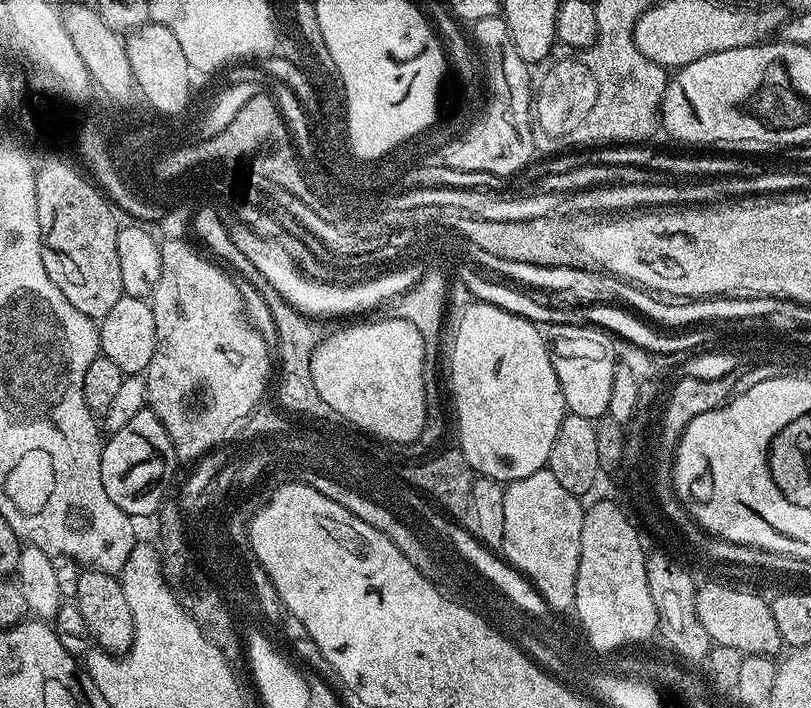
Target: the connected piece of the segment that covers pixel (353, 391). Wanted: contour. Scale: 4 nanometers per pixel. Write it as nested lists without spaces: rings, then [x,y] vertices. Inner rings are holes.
[[[391,318],[392,320],[372,320],[369,324],[362,322],[353,323],[353,332],[340,332],[338,338],[328,340],[324,344],[324,348],[316,351],[317,357],[316,378],[318,392],[323,394],[324,398],[332,404],[335,409],[344,411],[351,420],[364,428],[372,428],[372,433],[380,436],[393,436],[393,438],[411,438],[414,430],[422,432],[424,424],[428,420],[428,411],[426,410],[426,390],[424,389],[424,364],[425,353],[424,343],[422,342],[422,334],[418,334],[415,326],[410,326],[410,322],[399,318]]]

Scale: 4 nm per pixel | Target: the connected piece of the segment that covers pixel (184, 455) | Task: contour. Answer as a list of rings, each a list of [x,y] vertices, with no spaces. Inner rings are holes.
[[[183,238],[165,240],[160,245],[162,278],[158,278],[158,286],[150,297],[156,345],[146,379],[148,404],[166,426],[177,461],[196,462],[217,451],[222,446],[219,444],[229,442],[234,421],[240,420],[252,404],[257,405],[257,397],[269,391],[268,375],[274,372],[274,356],[272,362],[272,356],[268,353],[269,341],[251,326],[245,316],[238,284],[219,268],[219,263],[213,262],[207,255],[199,256],[187,242]]]

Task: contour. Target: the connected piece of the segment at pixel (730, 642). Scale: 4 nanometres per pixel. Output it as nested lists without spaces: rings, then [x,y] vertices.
[[[708,582],[696,592],[695,610],[706,634],[715,645],[736,648],[746,656],[771,657],[783,647],[771,603],[748,590]]]

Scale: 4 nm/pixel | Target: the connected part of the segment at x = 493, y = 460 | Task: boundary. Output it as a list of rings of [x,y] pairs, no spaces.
[[[479,302],[470,304],[456,324],[450,354],[454,364],[454,390],[450,400],[456,403],[456,420],[460,423],[458,448],[473,473],[481,477],[499,482],[530,478],[530,474],[547,465],[550,446],[554,446],[558,426],[566,415],[558,374],[554,374],[548,345],[536,324],[498,306]]]

